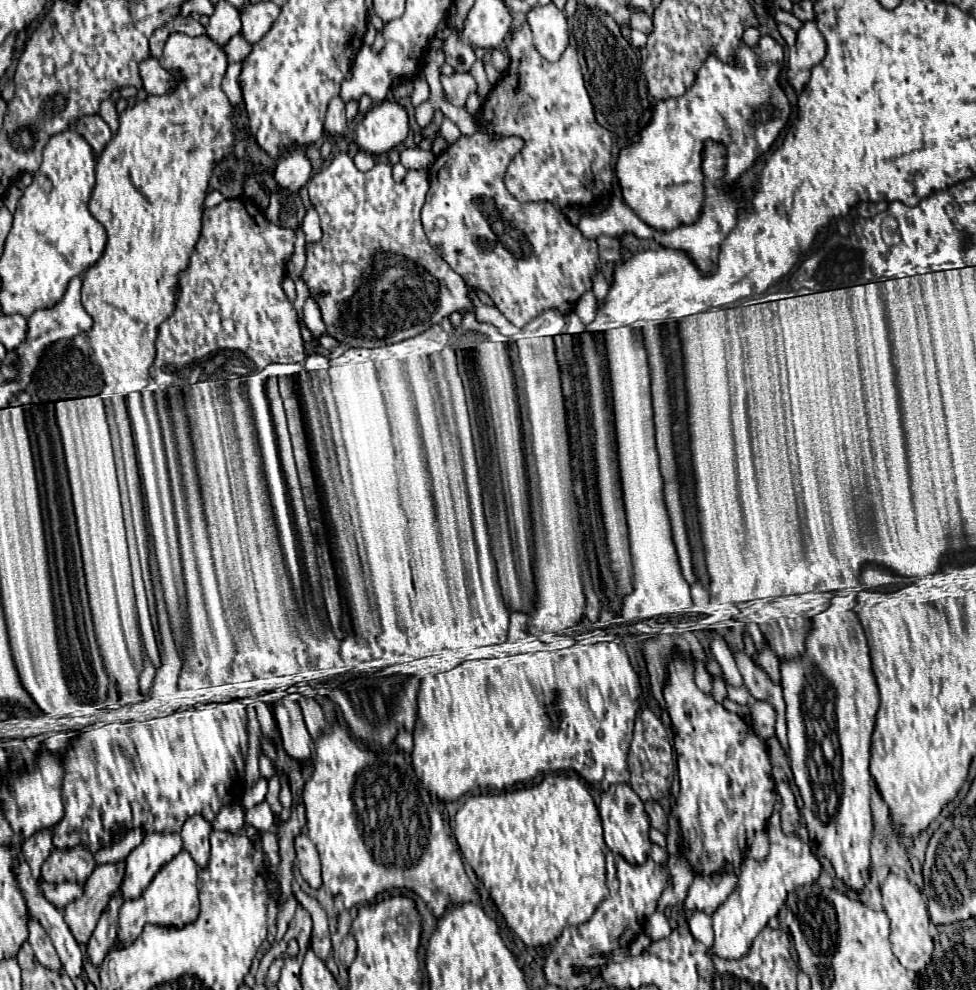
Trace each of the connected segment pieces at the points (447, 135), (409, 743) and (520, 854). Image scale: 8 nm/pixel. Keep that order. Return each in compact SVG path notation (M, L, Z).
M443 119L441 129L439 129L439 135L441 135L445 141L449 141L449 143L453 143L453 141L457 141L457 139L461 137L457 125L455 125L453 121L449 121L449 119Z
M405 729L399 731L399 735L395 737L395 743L397 743L397 747L403 749L405 753L411 753L411 751L413 751L413 737L411 737L411 733L405 731Z
M560 774L545 775L539 785L524 787L515 791L505 791L497 794L480 794L477 797L469 797L465 805L457 811L455 817L455 839L459 843L459 851L465 857L465 861L473 867L477 877L483 881L485 889L491 893L497 909L505 917L507 925L521 937L521 941L529 947L539 947L539 945L549 945L553 943L561 931L567 925L581 925L585 923L597 909L597 905L609 895L607 883L605 883L605 855L607 855L607 845L603 841L603 827L601 827L601 817L595 807L595 801L591 797L588 785L579 776L567 776Z

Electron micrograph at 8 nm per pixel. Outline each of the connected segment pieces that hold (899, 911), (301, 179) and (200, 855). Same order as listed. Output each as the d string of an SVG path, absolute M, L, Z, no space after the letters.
M889 873L887 879L881 885L881 895L883 895L883 907L885 913L891 921L891 933L889 933L889 943L897 959L907 971L923 971L925 965L931 961L933 953L933 939L929 935L929 913L927 905L923 901L923 895L915 885L909 883L907 877L899 877L895 873Z
M293 149L279 159L275 167L275 181L279 189L299 191L311 177L311 163L303 149Z
M201 815L189 817L181 829L183 849L191 853L199 867L205 867L205 863L209 861L209 833L211 823L201 819Z

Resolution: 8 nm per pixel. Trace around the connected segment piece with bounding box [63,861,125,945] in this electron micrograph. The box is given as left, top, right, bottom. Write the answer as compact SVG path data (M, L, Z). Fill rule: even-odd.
M125 861L95 867L93 875L83 885L83 897L75 899L65 907L63 915L77 943L85 945L89 941L103 907L107 907L111 895L119 889L123 875L125 875Z

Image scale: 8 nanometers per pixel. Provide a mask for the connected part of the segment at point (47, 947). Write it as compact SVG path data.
M33 917L27 919L27 929L29 929L29 937L27 941L31 943L35 957L41 965L49 967L49 969L61 969L61 961L57 959L57 951L47 935L47 931L41 927L41 923Z

